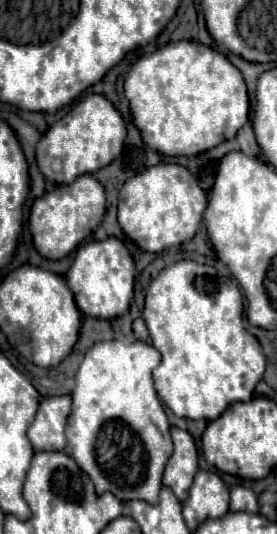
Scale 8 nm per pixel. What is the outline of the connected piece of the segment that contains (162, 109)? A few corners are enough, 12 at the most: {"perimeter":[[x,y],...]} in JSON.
{"perimeter":[[197,41],[123,87],[143,143],[199,155],[247,123],[241,71]]}

